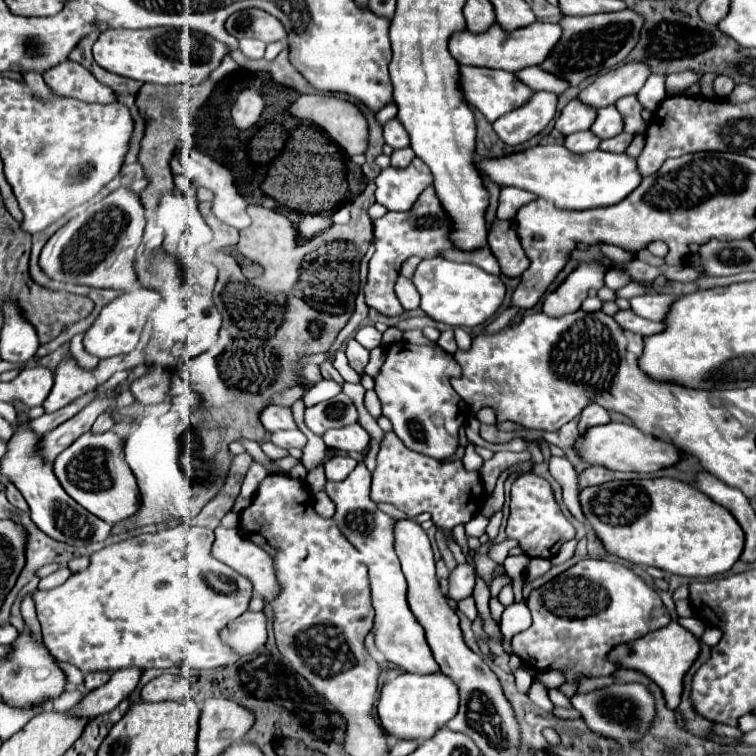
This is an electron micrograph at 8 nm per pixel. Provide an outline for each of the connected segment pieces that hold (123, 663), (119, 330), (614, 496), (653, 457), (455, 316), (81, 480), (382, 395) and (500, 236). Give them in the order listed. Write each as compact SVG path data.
M178 524L154 534L140 534L92 554L90 566L84 572L72 574L62 586L46 592L36 590L32 598L48 650L84 674L172 666L208 670L236 662L238 656L220 642L218 630L246 612L252 588L246 578L210 556L212 538L212 530L188 524Z
M136 288L132 292L124 292L122 296L114 298L108 306L102 308L96 322L84 334L84 350L98 358L130 354L138 344L146 316L152 312L152 308L158 302L160 302L160 294L150 288Z
M676 478L588 486L580 490L580 504L606 552L632 564L656 566L688 578L706 578L730 570L744 548L744 532L736 518L706 494Z
M610 422L604 426L592 426L576 438L574 450L580 458L590 462L592 466L604 466L622 472L656 472L660 468L678 462L678 450L672 444L664 444L652 436L646 436L640 430L636 430L632 424Z
M444 258L422 260L414 272L412 282L422 296L422 304L420 304L422 310L430 318L450 326L484 324L490 316L498 312L506 296L506 286L498 276L484 272L474 264L456 264Z
M116 432L82 434L72 446L68 446L54 462L54 474L62 488L88 512L96 514L110 524L116 524L132 516L140 506L140 492L136 476L130 470L124 454L124 438Z
M394 342L386 348L386 362L374 376L374 390L382 402L382 414L392 422L396 436L414 452L446 460L458 448L458 430L466 422L468 406L452 390L448 378L460 376L460 366L442 348Z
M494 220L488 234L488 244L506 276L522 276L522 272L530 266L514 220Z

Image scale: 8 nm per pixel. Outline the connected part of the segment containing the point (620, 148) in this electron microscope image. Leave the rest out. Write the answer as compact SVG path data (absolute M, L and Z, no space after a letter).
M622 132L622 134L614 136L614 138L602 140L602 142L600 142L600 150L606 150L606 152L616 152L616 154L620 154L620 152L624 152L624 150L628 148L630 140L632 140L632 134L626 134L626 132Z

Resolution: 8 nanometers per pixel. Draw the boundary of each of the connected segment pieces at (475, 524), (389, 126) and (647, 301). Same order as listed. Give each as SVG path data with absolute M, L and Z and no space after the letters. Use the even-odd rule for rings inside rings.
M482 510L476 514L476 518L472 518L468 524L466 524L466 534L468 536L482 536L484 530L488 526L488 518L482 514Z
M396 118L384 124L384 140L388 146L392 146L392 150L402 150L410 146L410 136Z
M644 294L644 296L634 296L630 298L630 308L634 314L648 318L648 320L662 320L668 306L674 302L676 296L672 294Z

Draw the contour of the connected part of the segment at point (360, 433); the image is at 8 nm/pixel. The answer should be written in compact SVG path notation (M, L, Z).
M356 422L344 428L334 428L328 430L322 440L326 442L328 448L338 448L342 452L362 452L368 448L370 444L370 436L368 432Z

